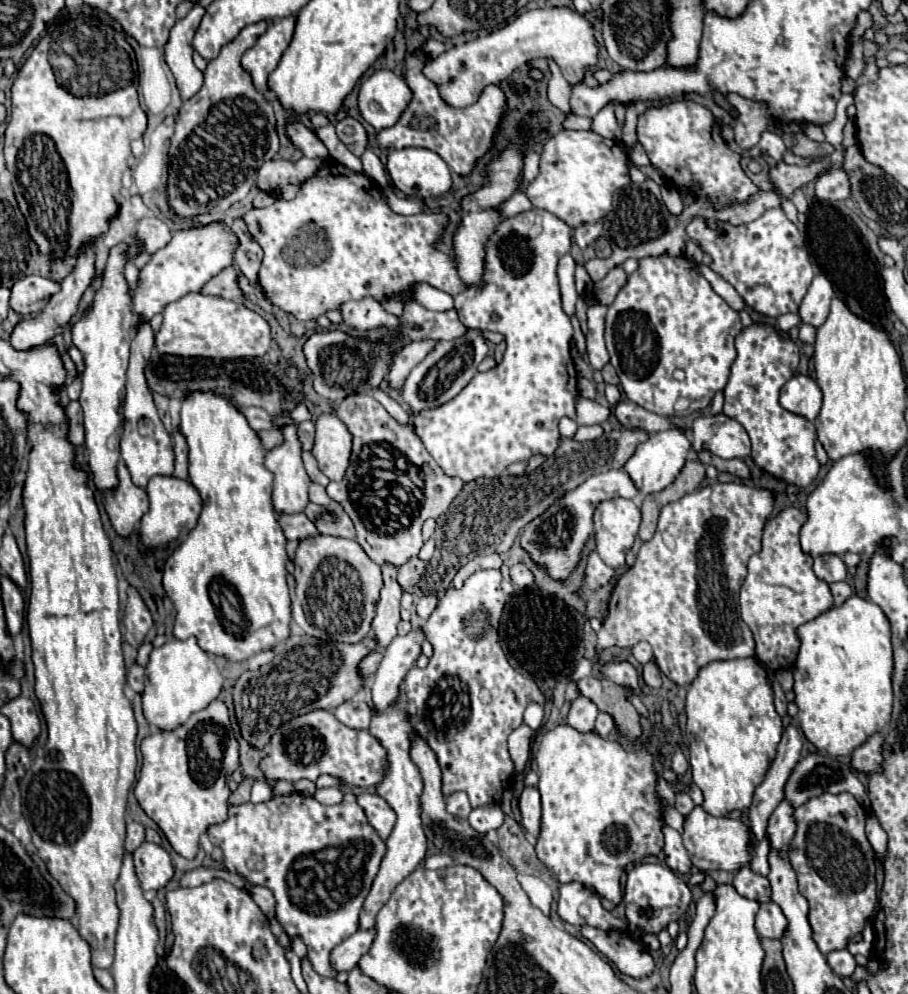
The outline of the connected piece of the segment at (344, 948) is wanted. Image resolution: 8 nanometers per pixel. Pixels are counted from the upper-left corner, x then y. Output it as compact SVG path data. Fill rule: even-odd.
M374 929L356 931L348 939L344 939L338 947L334 947L330 953L330 963L334 971L352 971L364 957L364 953L370 949L372 939L374 939Z

